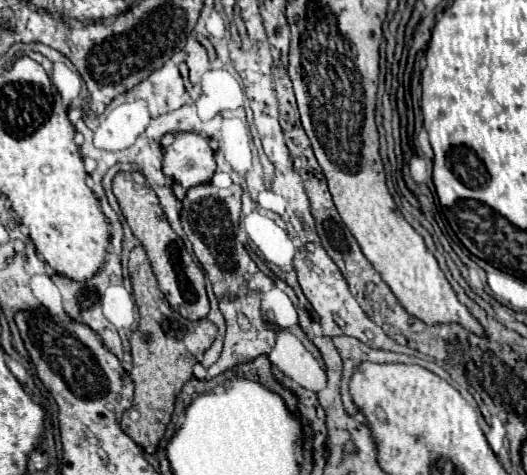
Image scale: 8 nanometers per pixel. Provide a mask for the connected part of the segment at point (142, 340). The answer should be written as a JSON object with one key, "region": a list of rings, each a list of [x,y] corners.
{"region":[[[142,246],[130,252],[130,280],[134,288],[134,298],[140,312],[140,326],[130,336],[132,348],[132,370],[130,376],[136,384],[134,388],[134,408],[140,410],[138,422],[122,422],[122,430],[142,448],[156,446],[166,432],[166,426],[174,412],[174,398],[180,388],[192,378],[192,366],[198,362],[194,352],[206,352],[216,338],[216,324],[208,318],[190,322],[170,308],[164,294],[158,288],[156,276],[152,274],[148,256]]]}

